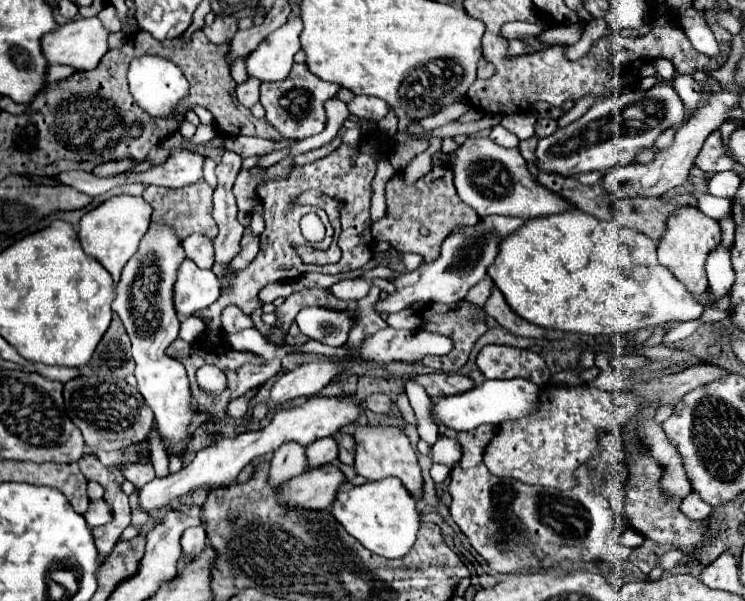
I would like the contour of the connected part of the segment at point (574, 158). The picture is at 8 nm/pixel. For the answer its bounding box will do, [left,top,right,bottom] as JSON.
[535,83,685,177]

